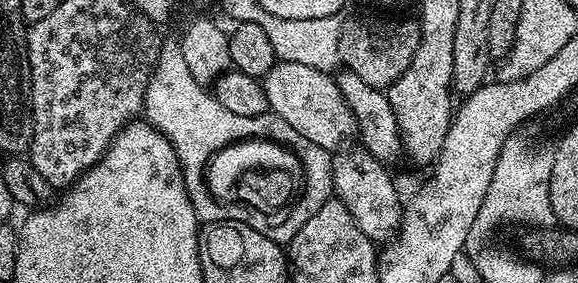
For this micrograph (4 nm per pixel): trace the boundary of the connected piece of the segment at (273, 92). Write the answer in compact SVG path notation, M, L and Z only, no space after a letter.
M278 60L263 78L262 85L269 111L286 120L286 124L290 124L294 132L310 140L310 144L318 144L323 150L332 152L348 140L343 138L348 138L351 134L353 137L357 133L354 116L331 73L309 68L306 64Z

